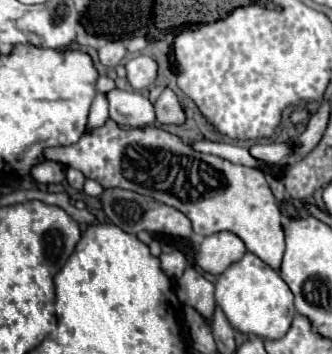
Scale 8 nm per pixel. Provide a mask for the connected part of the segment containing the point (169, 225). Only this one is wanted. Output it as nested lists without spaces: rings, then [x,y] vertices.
[[[105,189],[101,195],[101,203],[103,203],[103,211],[109,217],[109,221],[127,233],[151,231],[151,233],[167,233],[167,235],[175,235],[175,237],[183,237],[183,239],[189,239],[193,233],[191,221],[181,211],[161,205],[159,201],[153,201],[151,197],[145,197],[145,195],[139,195],[133,191]]]

